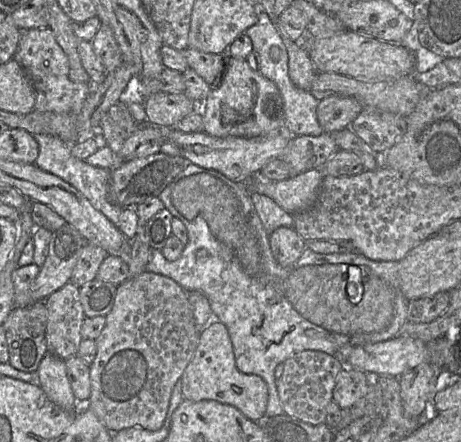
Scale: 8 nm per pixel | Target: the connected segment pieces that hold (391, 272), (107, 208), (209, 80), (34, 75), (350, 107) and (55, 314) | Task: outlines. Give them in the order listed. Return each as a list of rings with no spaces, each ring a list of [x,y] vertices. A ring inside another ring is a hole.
[[[189,163],[188,166],[158,195],[158,198],[163,202],[165,206],[164,208],[166,208],[173,217],[176,217],[183,222],[187,229],[188,241],[186,245],[184,245],[181,256],[176,261],[172,262],[168,261],[163,256],[161,250],[152,249],[149,261],[145,268],[146,271],[167,276],[177,282],[187,292],[197,291],[202,293],[208,299],[213,313],[213,318],[223,323],[228,330],[237,369],[244,374],[258,375],[267,384],[268,402],[266,415],[268,416],[276,416],[284,413],[279,399],[274,375],[274,370],[278,364],[284,363],[294,354],[304,350],[321,351],[340,359],[340,349],[343,346],[374,344],[392,339],[407,322],[407,307],[409,301],[404,297],[400,290],[399,261],[370,260],[360,253],[319,254],[306,248],[301,257],[295,263],[286,267],[281,266],[272,254],[269,235],[262,225],[260,217],[251,199],[251,193],[244,183],[234,182],[218,171],[205,169],[193,163]],[[199,249],[207,250],[207,258],[204,262],[197,261],[196,252]]]
[[[48,134],[33,136],[39,146],[39,154],[34,164],[39,169],[61,178],[76,188],[96,210],[105,215],[118,228],[119,216],[123,208],[108,200],[108,184],[112,169],[94,167],[83,160],[75,158],[70,151],[71,145],[65,144],[57,136]]]
[[[189,47],[182,52],[190,69],[202,77],[211,88],[219,86],[226,69],[226,53],[204,53]]]
[[[45,27],[45,28],[36,28],[36,29],[29,29],[29,30],[20,30],[20,39],[13,59],[15,59],[24,68],[24,70],[26,71],[26,73],[31,79],[32,85],[36,92],[36,100],[34,106],[35,110],[53,111],[58,113],[69,113],[71,115],[76,115],[79,112],[83,102],[85,101],[86,97],[88,96],[91,90],[91,79],[90,79],[90,84],[88,84],[88,83],[74,82],[69,78],[69,61],[67,55],[65,54],[61,46],[57,43],[56,38],[50,28]]]
[[[330,96],[319,101],[316,115],[323,131],[333,133],[351,129],[351,123],[362,110],[362,105],[354,98]]]
[[[68,282],[45,300],[45,306],[48,313],[48,352],[63,360],[75,356],[82,340],[81,327],[86,318],[79,288]]]

